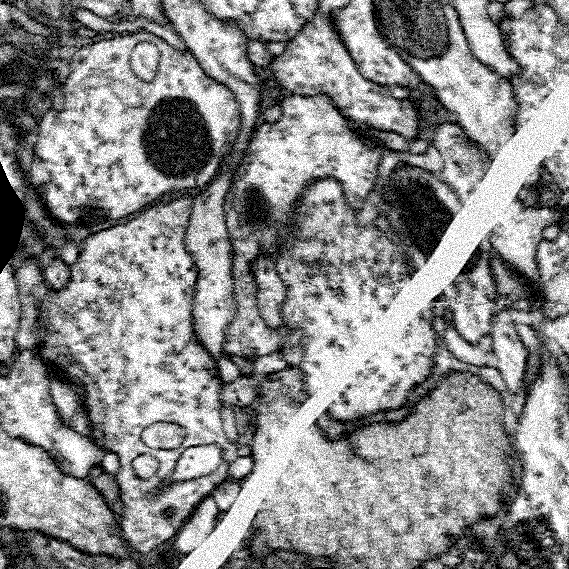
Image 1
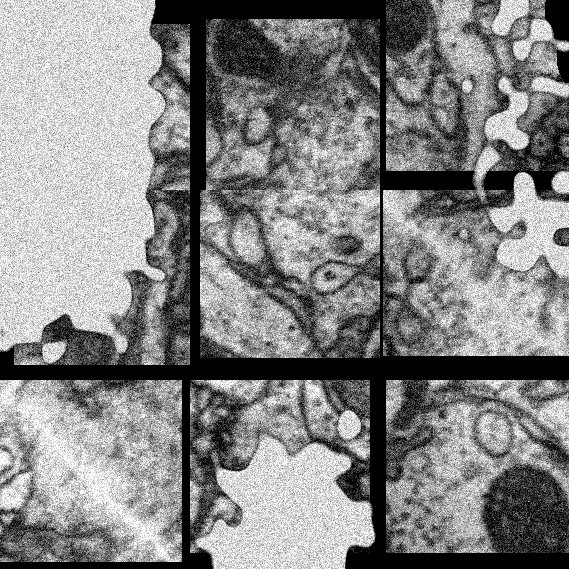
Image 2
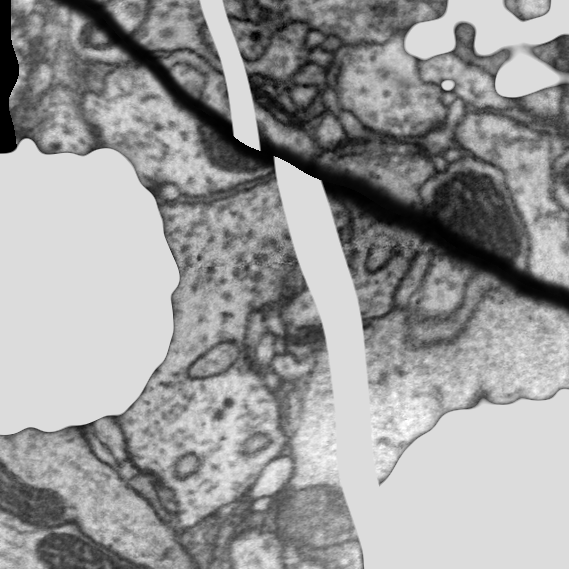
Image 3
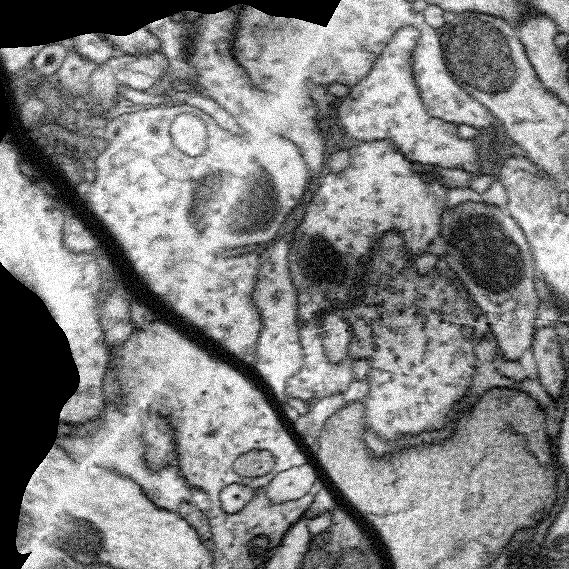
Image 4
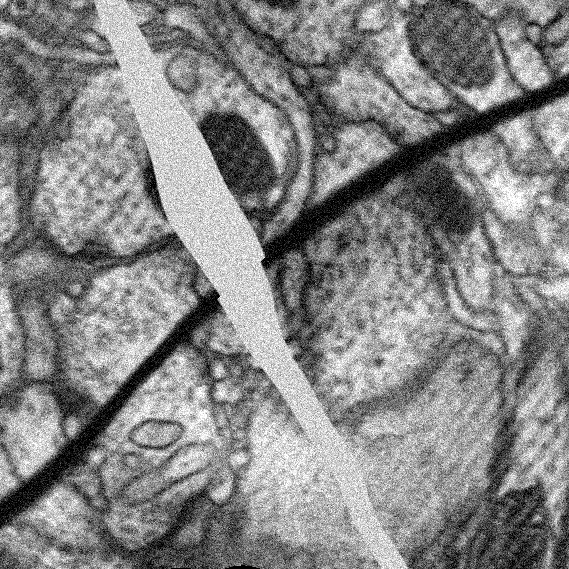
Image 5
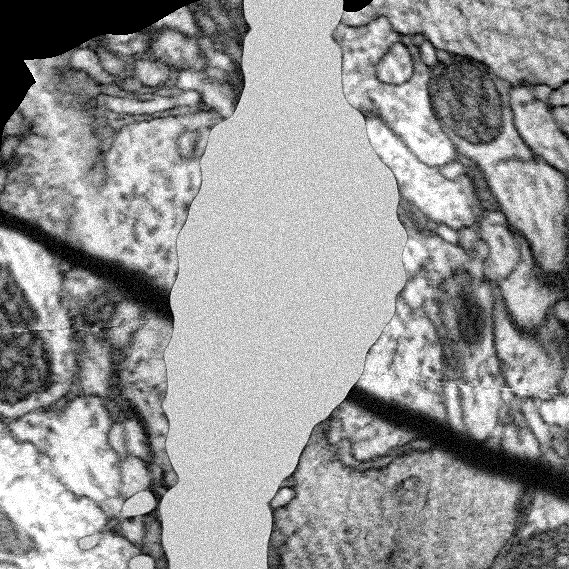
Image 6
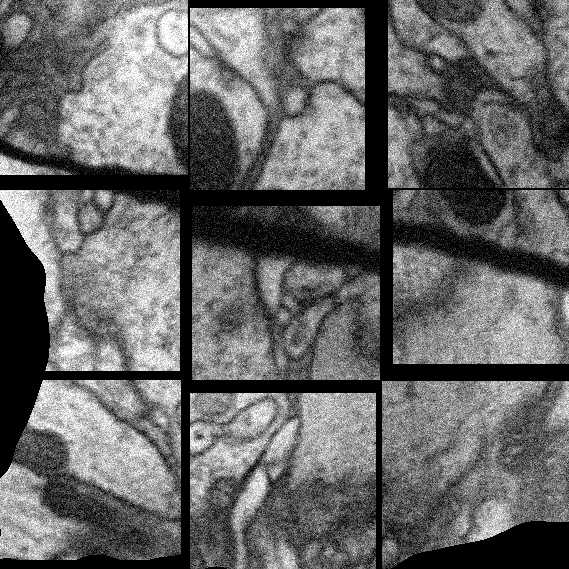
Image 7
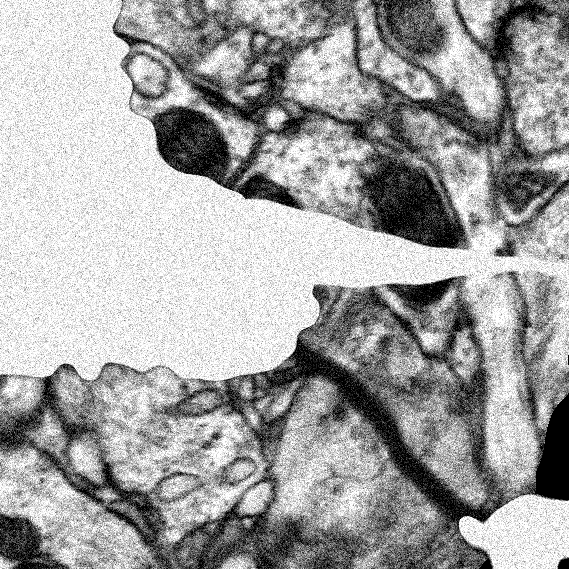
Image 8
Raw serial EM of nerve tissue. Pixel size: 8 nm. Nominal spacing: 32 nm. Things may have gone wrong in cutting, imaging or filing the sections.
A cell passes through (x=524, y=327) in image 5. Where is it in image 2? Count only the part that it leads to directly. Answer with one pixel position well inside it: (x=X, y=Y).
(x=443, y=95)

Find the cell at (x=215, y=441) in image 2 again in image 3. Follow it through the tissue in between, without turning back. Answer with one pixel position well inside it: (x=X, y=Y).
(x=301, y=97)

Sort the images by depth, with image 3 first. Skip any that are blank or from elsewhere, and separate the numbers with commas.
3, 8, 2, 7, 4, 1, 5, 6

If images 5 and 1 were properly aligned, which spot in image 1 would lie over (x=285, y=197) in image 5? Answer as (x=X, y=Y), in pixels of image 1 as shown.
(x=217, y=171)

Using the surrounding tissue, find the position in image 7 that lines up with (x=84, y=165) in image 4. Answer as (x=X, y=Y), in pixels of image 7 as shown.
(x=72, y=75)

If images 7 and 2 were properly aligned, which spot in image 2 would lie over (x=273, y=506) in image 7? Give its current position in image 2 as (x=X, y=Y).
(x=6, y=549)

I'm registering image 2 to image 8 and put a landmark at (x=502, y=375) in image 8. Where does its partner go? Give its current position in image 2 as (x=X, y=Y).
(x=478, y=114)

